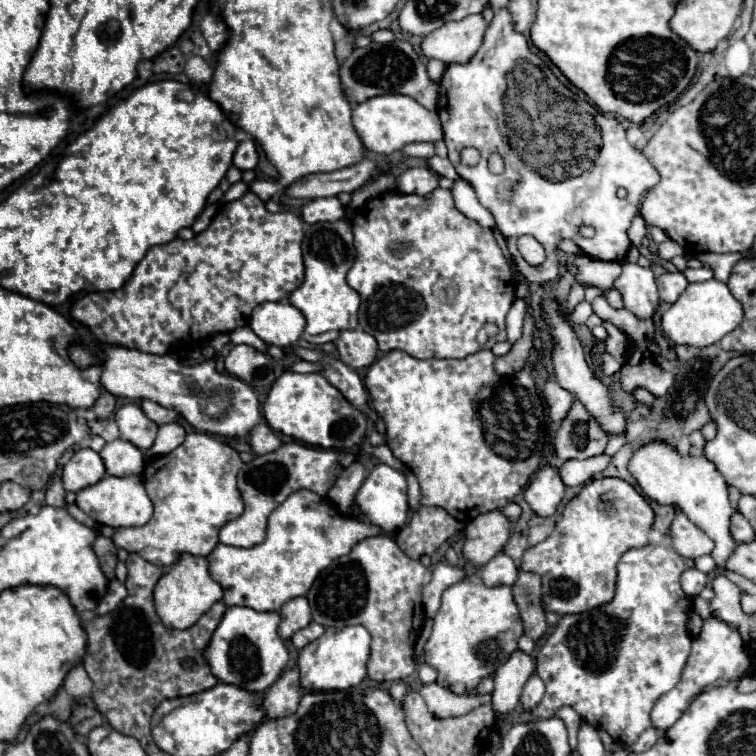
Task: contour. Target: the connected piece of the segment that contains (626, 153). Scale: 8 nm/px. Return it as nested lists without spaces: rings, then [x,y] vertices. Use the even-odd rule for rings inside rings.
[[[505,8],[495,12],[495,18],[489,24],[483,44],[473,56],[473,60],[463,66],[447,66],[443,80],[439,84],[437,112],[445,132],[445,144],[449,150],[451,164],[455,166],[457,174],[475,188],[479,202],[495,216],[497,228],[505,236],[509,252],[519,264],[519,272],[527,278],[527,282],[547,284],[557,280],[557,246],[563,240],[563,236],[577,242],[583,248],[583,252],[587,252],[591,258],[607,262],[619,262],[625,258],[627,250],[631,248],[627,228],[631,226],[631,220],[637,216],[645,192],[659,182],[659,174],[649,164],[649,160],[645,160],[645,156],[627,142],[625,128],[621,126],[621,122],[603,116],[595,106],[591,106],[587,100],[577,98],[575,92],[565,88],[553,76],[547,64],[543,64],[541,58],[529,50],[525,36],[515,32],[511,14]],[[467,146],[475,146],[481,152],[479,164],[461,164],[459,152]],[[493,152],[501,154],[505,162],[503,174],[491,174],[487,168],[487,158]],[[571,160],[577,160],[577,176],[571,176]],[[619,186],[627,190],[627,196],[623,200],[619,200],[615,194]],[[579,226],[593,226],[595,236],[583,238],[579,234]],[[523,234],[535,236],[547,250],[547,260],[541,266],[527,264],[519,254],[517,238]]]

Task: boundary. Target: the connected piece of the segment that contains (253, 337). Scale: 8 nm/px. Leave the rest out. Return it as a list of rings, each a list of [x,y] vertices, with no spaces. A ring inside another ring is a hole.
[[[245,325],[235,329],[230,333],[230,341],[234,345],[248,344],[264,353],[267,351],[267,344],[263,342],[253,331],[249,329],[249,325]]]

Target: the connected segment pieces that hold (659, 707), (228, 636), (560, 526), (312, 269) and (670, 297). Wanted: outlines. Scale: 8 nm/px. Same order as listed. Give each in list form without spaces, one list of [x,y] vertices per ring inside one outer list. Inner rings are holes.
[[[709,618],[703,622],[703,630],[701,634],[693,640],[693,648],[689,654],[689,660],[683,668],[681,680],[677,682],[677,686],[673,690],[669,690],[667,694],[663,694],[653,710],[651,710],[651,722],[657,730],[667,730],[671,728],[681,714],[685,712],[685,708],[689,708],[689,704],[693,702],[695,696],[699,696],[701,692],[727,684],[733,678],[741,678],[745,674],[749,674],[753,670],[753,658],[749,656],[749,652],[745,652],[745,642],[741,640],[741,636],[737,636],[737,632],[733,632],[733,628],[729,628],[727,624],[721,624],[721,620],[717,618]]]
[[[243,606],[227,608],[203,652],[213,676],[223,684],[235,684],[261,696],[281,676],[289,660],[289,652],[277,634],[279,620],[281,616],[277,612],[257,612]]]
[[[597,478],[587,482],[565,506],[553,532],[523,554],[521,568],[541,576],[543,608],[565,616],[607,604],[615,594],[619,558],[627,550],[647,544],[653,520],[649,502],[625,480]]]
[[[347,220],[337,222],[317,222],[313,226],[305,226],[303,240],[303,262],[305,262],[305,280],[303,284],[289,296],[289,302],[303,312],[307,326],[303,330],[303,338],[311,344],[333,342],[337,332],[357,328],[357,310],[359,310],[359,294],[347,284],[345,276],[355,260],[353,248],[353,232]]]
[[[665,272],[663,276],[657,278],[657,286],[659,286],[659,298],[667,304],[673,304],[681,292],[687,288],[687,278],[681,272]]]

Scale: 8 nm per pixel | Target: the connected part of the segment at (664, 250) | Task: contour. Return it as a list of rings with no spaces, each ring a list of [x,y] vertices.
[[[665,240],[665,242],[661,242],[661,244],[657,246],[657,254],[659,254],[661,258],[665,258],[665,260],[671,260],[671,258],[675,258],[675,256],[683,256],[685,250],[683,250],[679,244],[673,244],[673,240]]]

